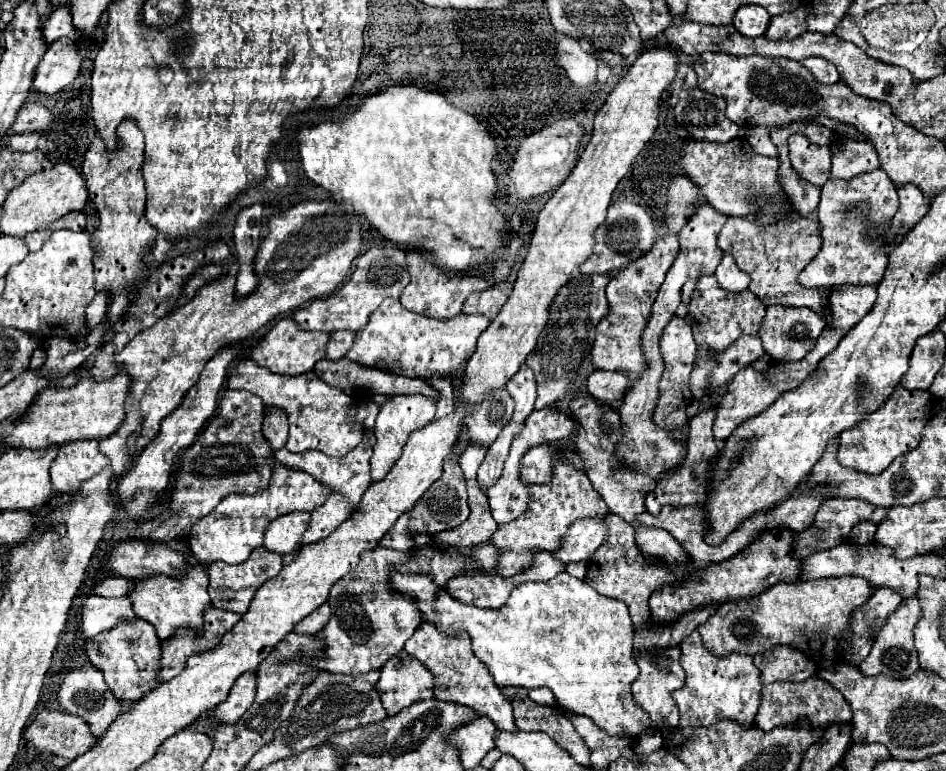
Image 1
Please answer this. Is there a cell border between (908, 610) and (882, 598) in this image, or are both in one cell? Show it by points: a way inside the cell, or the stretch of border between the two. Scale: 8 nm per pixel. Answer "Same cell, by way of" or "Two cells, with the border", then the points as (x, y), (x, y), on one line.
Two cells, with the border (858, 665), (867, 658), (878, 632), (886, 623), (886, 618), (898, 608), (902, 603), (902, 599)

